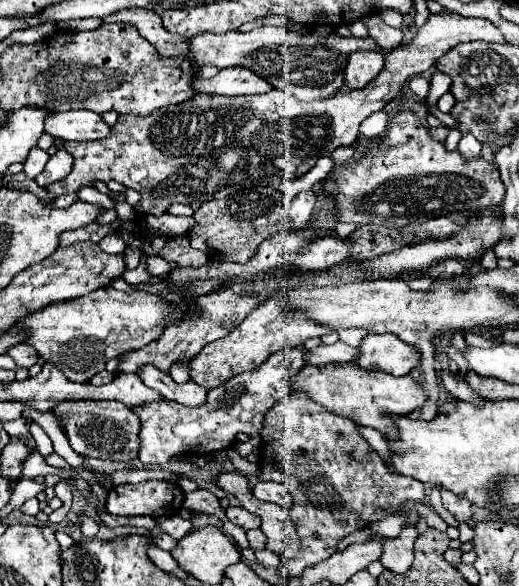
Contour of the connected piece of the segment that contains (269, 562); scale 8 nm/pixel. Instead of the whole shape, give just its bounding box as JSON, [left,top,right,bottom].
[257,550,281,570]

